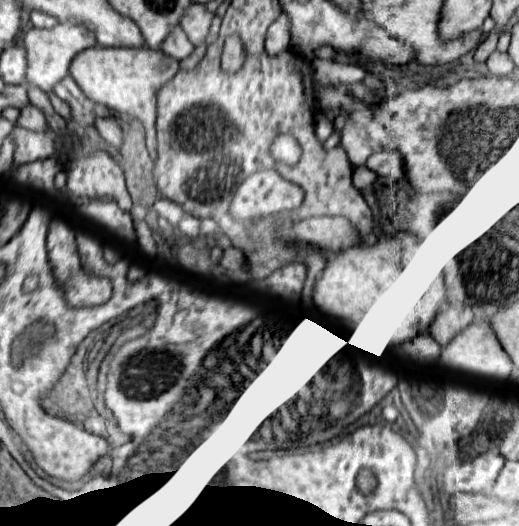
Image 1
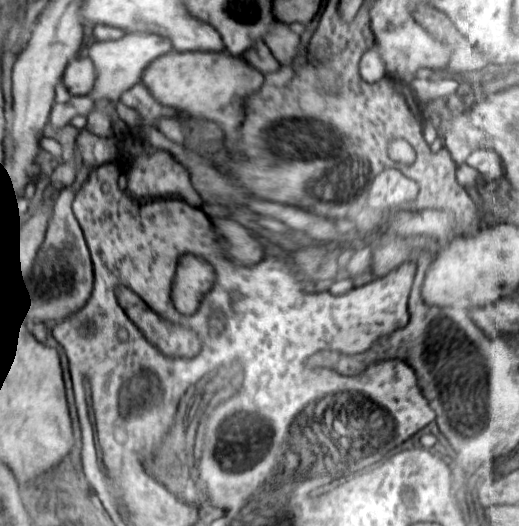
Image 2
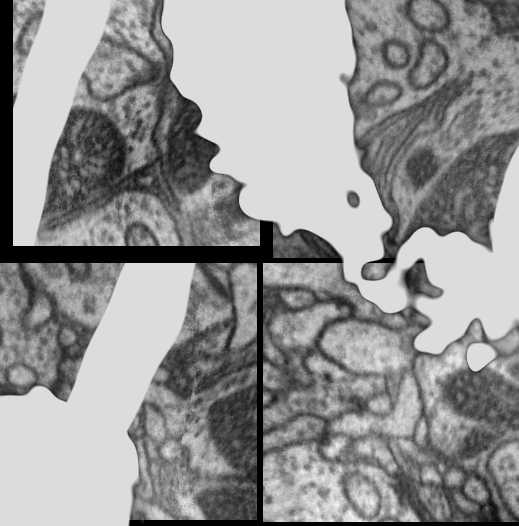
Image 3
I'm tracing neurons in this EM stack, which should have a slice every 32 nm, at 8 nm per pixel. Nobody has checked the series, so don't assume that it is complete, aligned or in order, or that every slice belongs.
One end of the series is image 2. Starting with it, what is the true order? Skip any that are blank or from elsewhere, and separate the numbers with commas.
2, 1, 3

